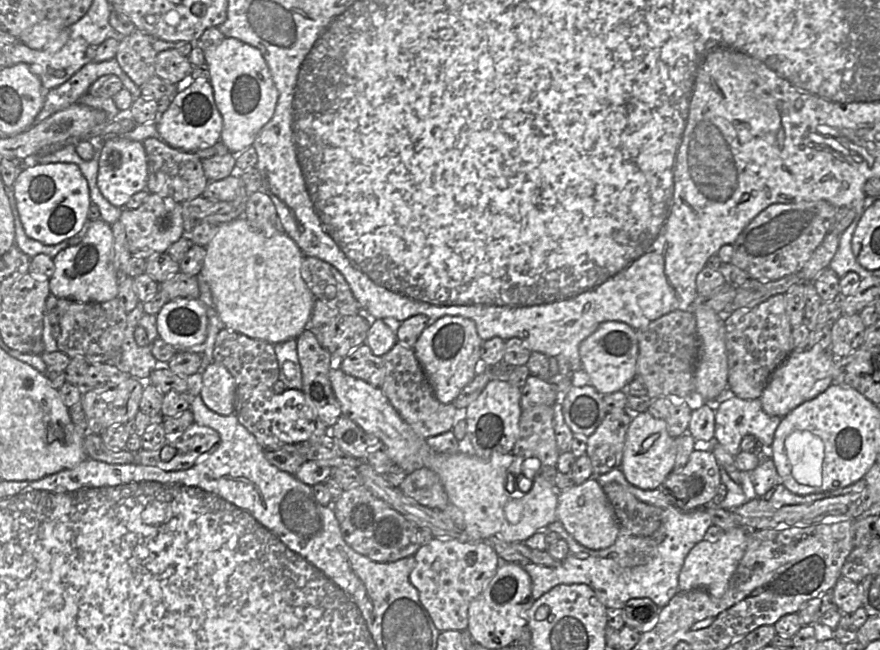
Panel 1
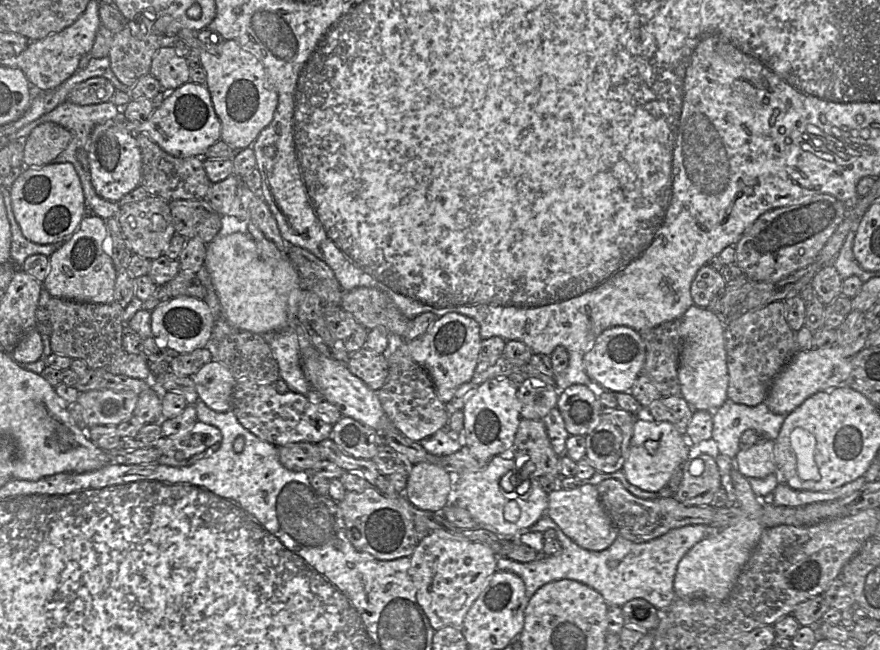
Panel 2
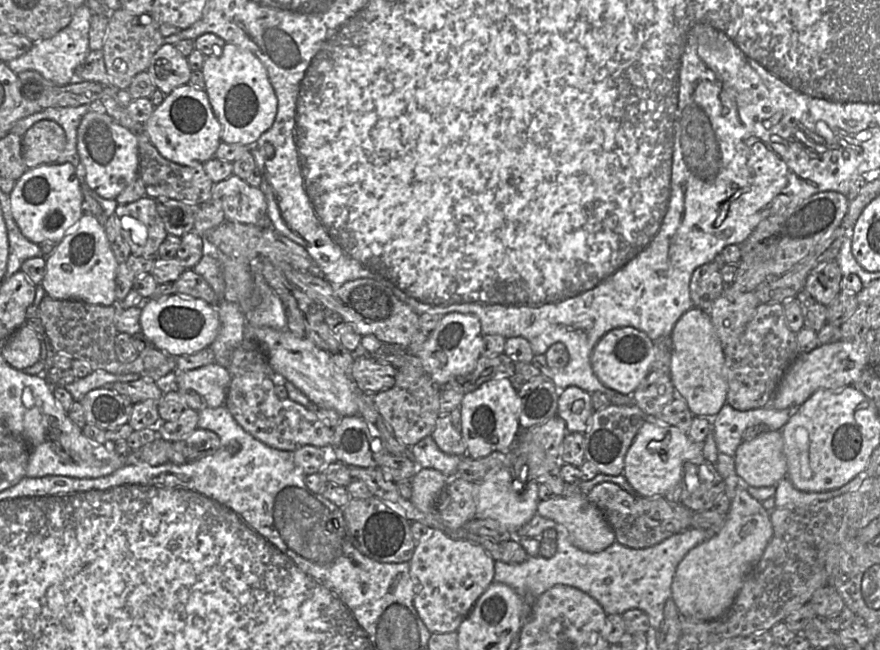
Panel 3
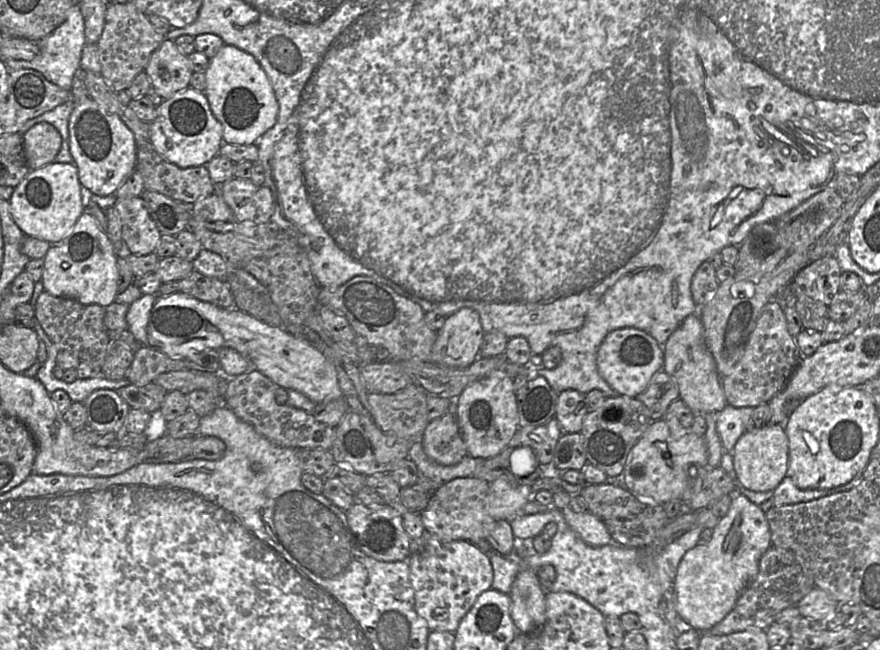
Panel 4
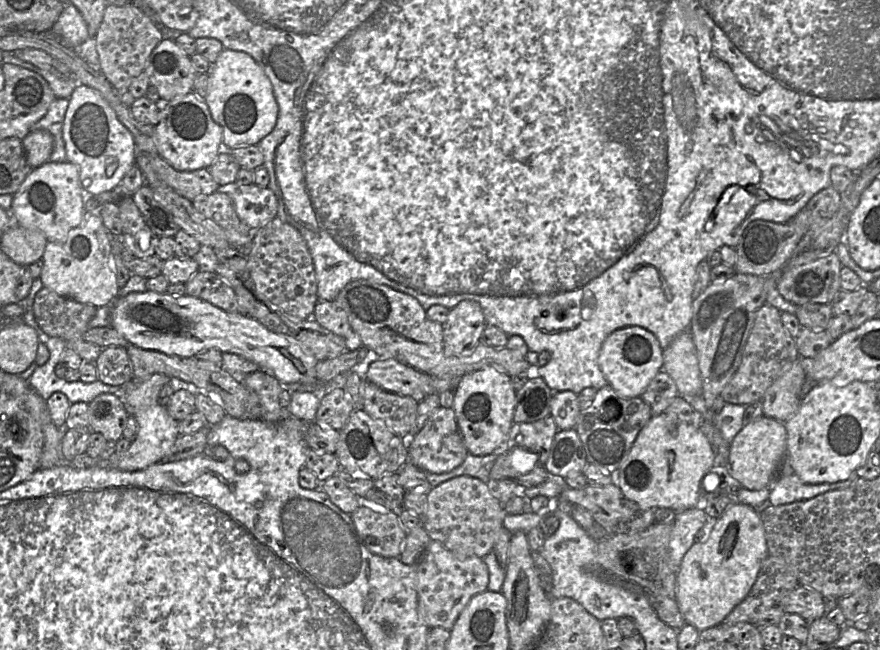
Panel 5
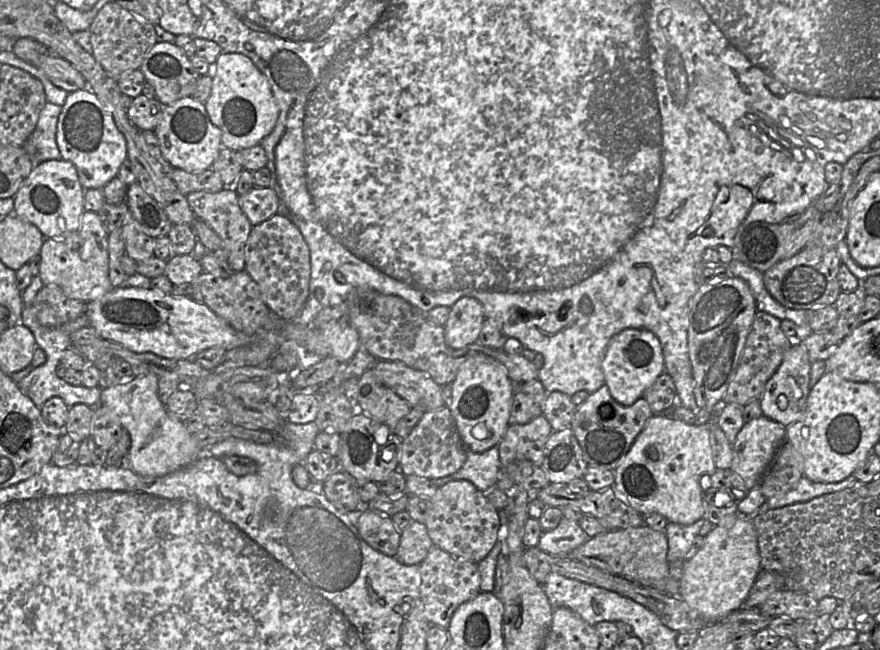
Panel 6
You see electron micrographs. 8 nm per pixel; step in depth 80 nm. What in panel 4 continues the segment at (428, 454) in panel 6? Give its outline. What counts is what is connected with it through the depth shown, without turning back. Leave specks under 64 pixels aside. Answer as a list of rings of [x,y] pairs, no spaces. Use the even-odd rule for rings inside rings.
[[[449,412],[428,423],[421,443],[425,454],[442,466],[455,465],[468,455],[457,418]]]

